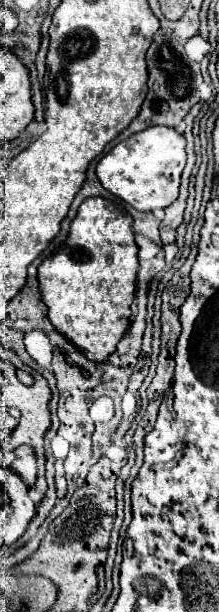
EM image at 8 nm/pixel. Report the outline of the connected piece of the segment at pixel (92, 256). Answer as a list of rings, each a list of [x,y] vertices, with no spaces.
[[[96,196],[96,198],[86,198],[80,204],[64,246],[56,254],[44,258],[38,268],[40,294],[44,304],[48,306],[50,322],[60,334],[64,334],[72,344],[76,344],[88,360],[94,362],[108,360],[108,356],[114,354],[116,344],[130,326],[130,314],[132,314],[130,306],[134,300],[136,274],[138,274],[136,254],[138,246],[134,242],[132,216],[116,208],[114,202]]]

